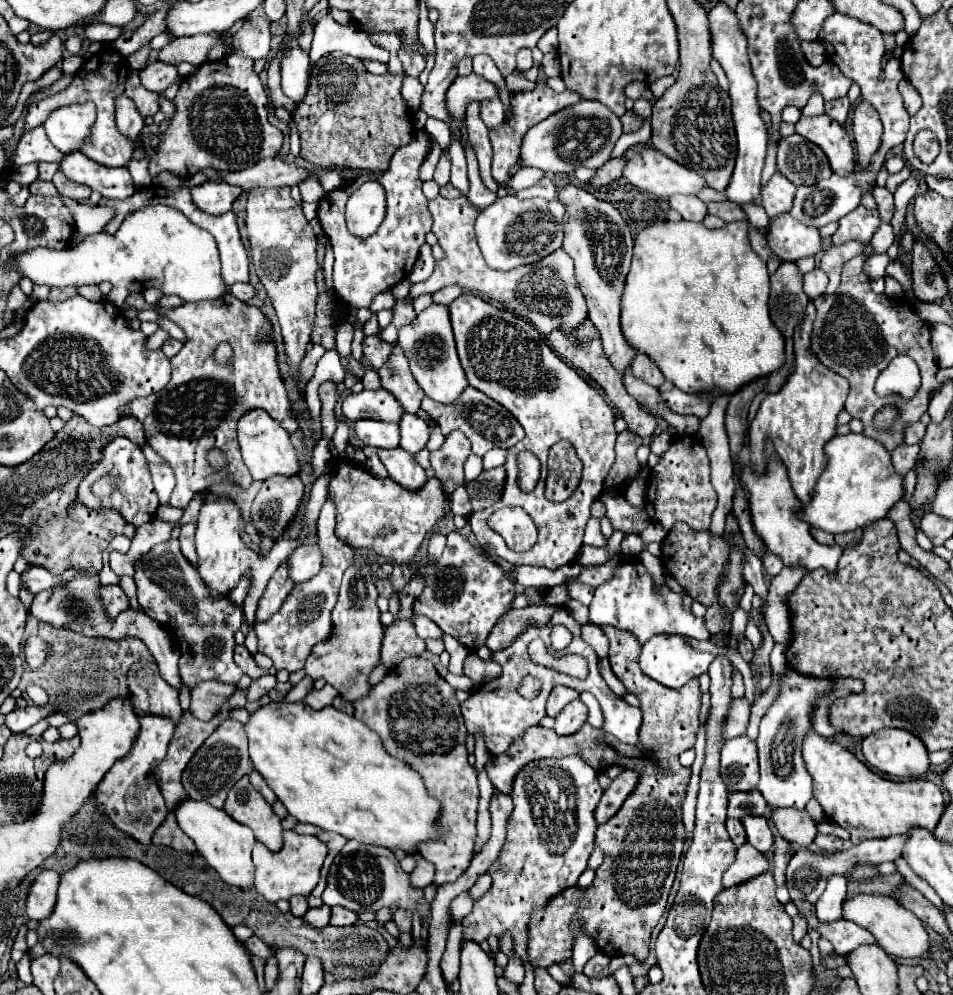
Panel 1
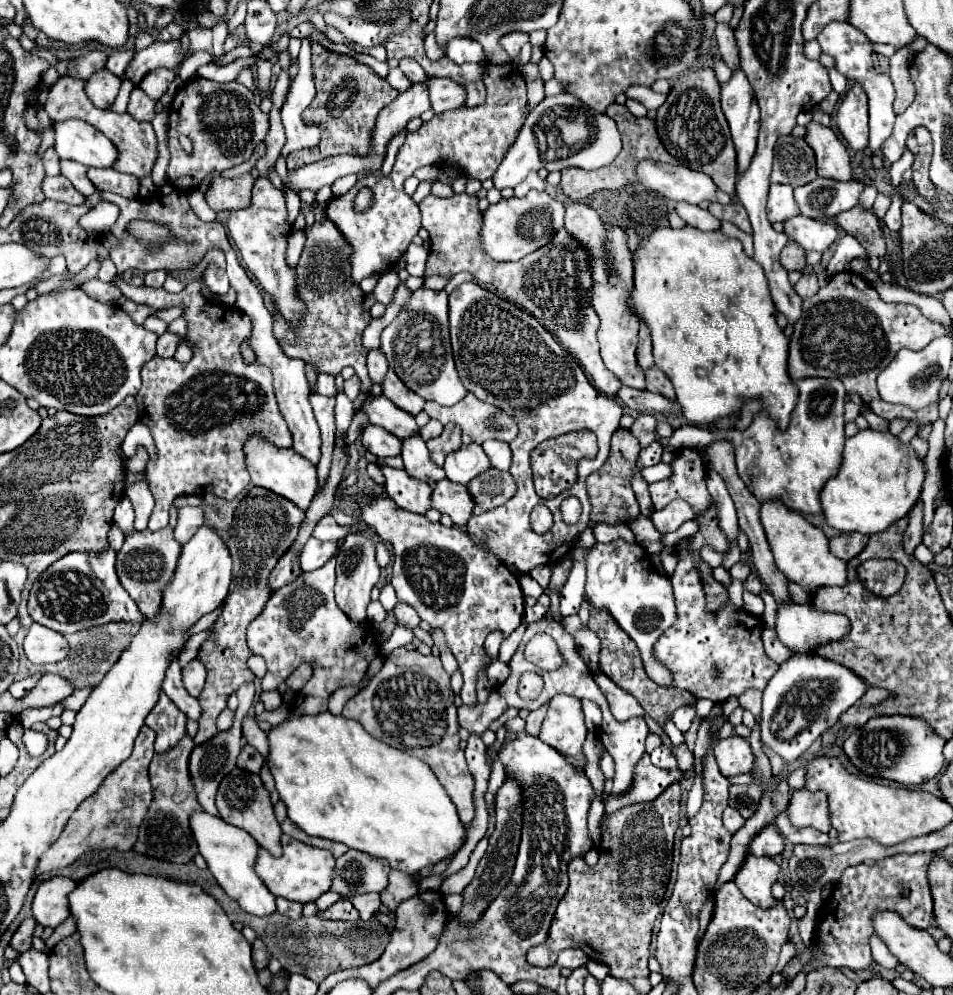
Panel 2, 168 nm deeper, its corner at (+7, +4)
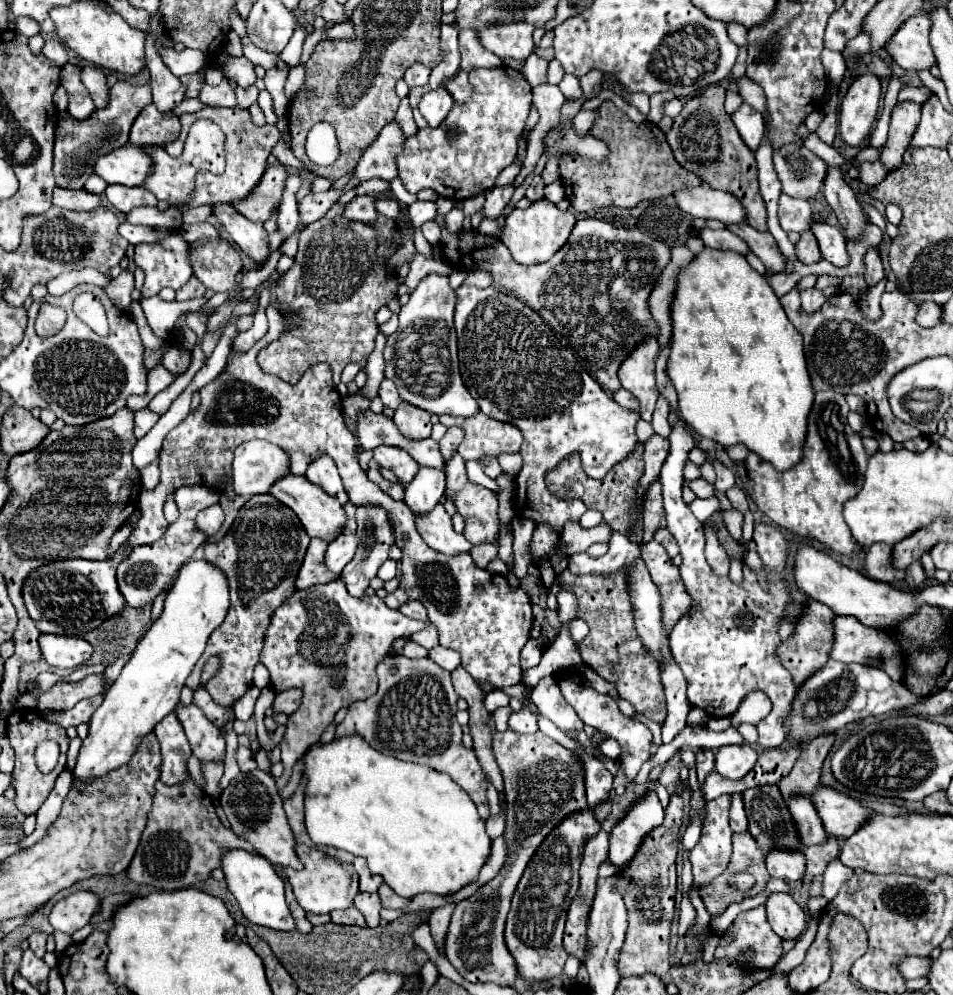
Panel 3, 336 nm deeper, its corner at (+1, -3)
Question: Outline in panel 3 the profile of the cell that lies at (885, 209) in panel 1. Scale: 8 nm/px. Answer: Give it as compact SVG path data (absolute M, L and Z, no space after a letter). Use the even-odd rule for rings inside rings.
M869 248L867 254L865 254L865 282L867 282L867 288L873 288L883 276L885 276L885 272L883 272L881 256L877 254L875 248Z

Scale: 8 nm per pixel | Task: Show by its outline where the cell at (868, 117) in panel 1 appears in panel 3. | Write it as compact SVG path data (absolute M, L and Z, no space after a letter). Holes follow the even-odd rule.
M865 72L859 78L855 78L847 94L843 96L839 130L841 130L841 138L849 146L859 148L867 142L873 122L877 120L879 94L881 94L879 76L873 72Z

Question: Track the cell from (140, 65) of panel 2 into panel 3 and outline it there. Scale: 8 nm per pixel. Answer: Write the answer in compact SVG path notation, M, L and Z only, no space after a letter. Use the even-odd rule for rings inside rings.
M117 82L109 90L109 102L105 108L91 112L85 120L75 120L67 116L67 112L59 114L57 138L55 138L55 158L53 158L53 174L59 188L83 188L87 178L93 174L95 162L99 156L109 154L115 148L127 144L131 124L135 122L137 114L151 104L151 90L149 84L133 86L129 82Z

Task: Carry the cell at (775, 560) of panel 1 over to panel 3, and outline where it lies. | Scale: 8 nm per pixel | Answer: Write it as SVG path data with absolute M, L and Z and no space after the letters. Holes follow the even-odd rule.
M845 616L835 618L835 644L831 650L831 658L839 660L839 662L857 662L863 666L881 668L897 682L901 682L905 676L903 654L899 650L897 640L887 632L861 626L861 622L855 622L855 618L845 618Z

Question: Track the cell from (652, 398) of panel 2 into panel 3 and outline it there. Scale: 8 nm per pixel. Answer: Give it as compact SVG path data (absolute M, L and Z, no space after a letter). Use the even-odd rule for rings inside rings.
M619 388L615 394L613 394L613 400L623 406L623 408L629 408L629 410L637 410L637 400L633 398L633 394L629 394L625 388Z

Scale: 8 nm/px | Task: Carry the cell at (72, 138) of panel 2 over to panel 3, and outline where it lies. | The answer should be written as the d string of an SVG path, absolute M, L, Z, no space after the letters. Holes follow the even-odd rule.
M127 144L101 156L97 160L95 174L109 184L143 186L143 182L153 174L153 160L139 146Z

